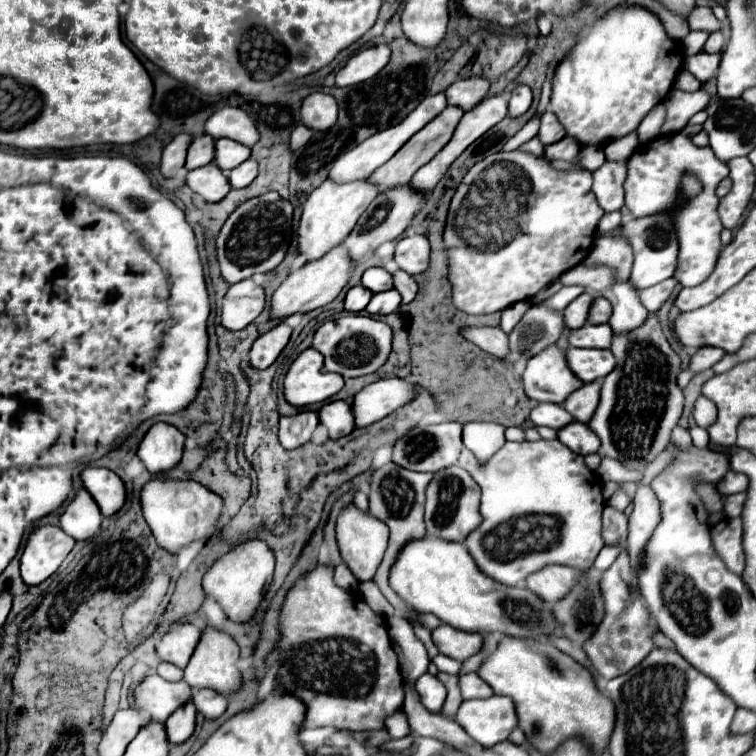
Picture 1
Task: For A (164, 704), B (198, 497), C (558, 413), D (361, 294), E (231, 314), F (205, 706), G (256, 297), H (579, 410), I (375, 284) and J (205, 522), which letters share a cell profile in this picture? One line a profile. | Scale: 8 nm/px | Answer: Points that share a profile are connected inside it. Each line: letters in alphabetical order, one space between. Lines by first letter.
A
B J
C
D
E G
F
H
I

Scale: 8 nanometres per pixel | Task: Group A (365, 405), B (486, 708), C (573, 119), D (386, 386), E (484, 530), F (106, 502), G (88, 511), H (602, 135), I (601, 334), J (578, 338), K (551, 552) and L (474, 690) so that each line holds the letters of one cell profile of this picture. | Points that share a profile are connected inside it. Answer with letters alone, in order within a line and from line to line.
A D
B
C H
E K
F
G
I J
L

